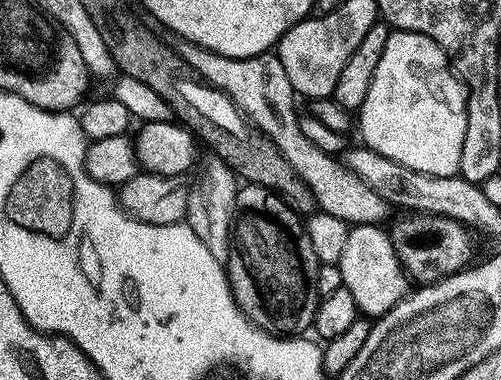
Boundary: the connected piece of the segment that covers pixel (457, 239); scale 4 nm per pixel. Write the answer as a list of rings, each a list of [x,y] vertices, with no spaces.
[[[407,214],[390,227],[391,242],[399,262],[412,281],[430,284],[464,269],[471,261],[470,233],[452,218],[434,214]]]

